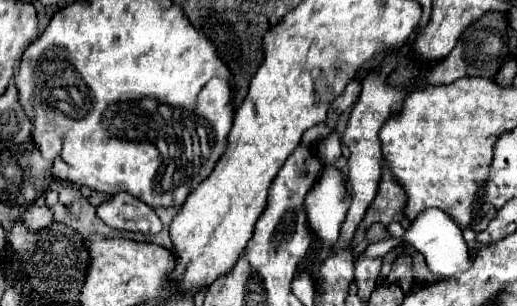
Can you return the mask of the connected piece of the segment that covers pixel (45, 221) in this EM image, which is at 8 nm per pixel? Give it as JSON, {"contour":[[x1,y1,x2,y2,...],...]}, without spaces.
{"contour":[[30,206,16,218,16,222,22,222,28,228,28,232,36,234,48,230,54,224,54,214,48,206]]}

